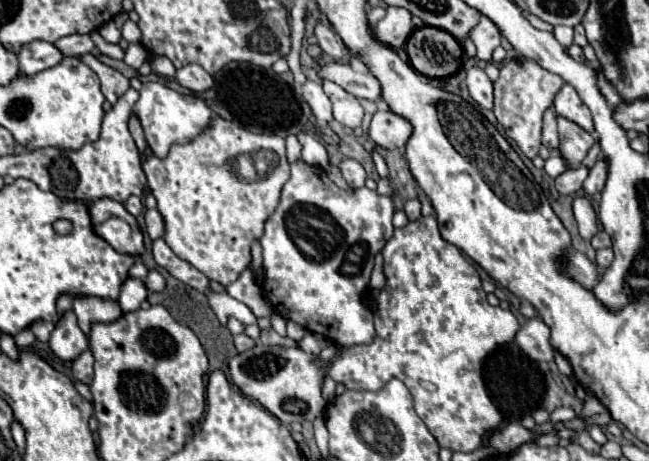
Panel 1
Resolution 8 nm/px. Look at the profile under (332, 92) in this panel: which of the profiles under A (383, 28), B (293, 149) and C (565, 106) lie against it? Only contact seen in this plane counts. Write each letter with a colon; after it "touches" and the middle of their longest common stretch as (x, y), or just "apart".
A: apart
B: apart
C: apart

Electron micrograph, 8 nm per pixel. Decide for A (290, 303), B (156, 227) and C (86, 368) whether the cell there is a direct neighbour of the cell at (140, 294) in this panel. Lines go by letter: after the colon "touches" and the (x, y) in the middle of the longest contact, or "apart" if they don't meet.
A: apart
B: apart
C: apart

